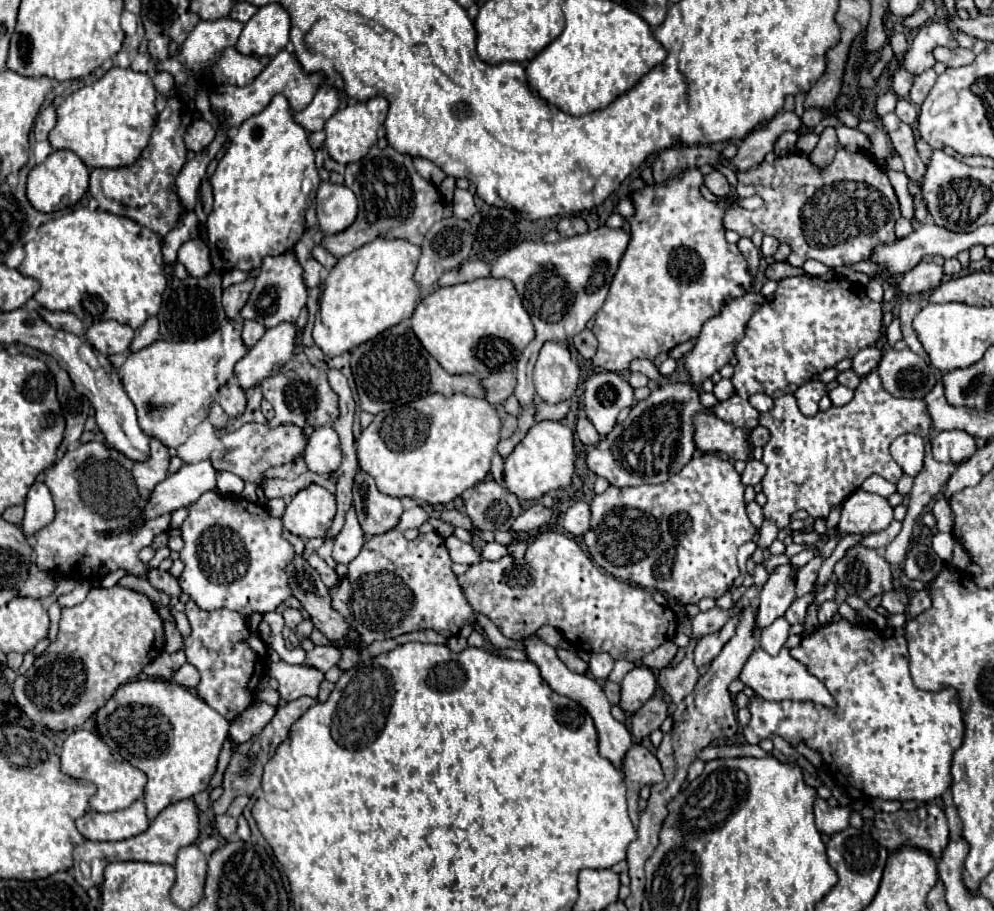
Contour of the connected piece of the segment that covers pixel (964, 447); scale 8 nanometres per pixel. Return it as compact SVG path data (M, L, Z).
M947 430L939 432L931 440L931 452L937 462L953 462L961 464L963 460L975 454L975 438L961 430Z

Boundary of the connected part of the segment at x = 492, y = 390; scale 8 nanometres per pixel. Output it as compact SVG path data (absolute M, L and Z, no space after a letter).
M499 372L499 374L491 374L489 378L483 380L483 386L487 390L487 402L491 406L497 406L501 402L505 402L505 398L509 398L515 392L515 374L513 372Z

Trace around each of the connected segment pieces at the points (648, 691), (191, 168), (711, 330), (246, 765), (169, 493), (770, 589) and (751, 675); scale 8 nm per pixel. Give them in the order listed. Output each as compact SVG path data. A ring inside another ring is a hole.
M635 666L621 682L621 702L623 712L637 712L657 690L657 680L653 670L645 666Z
M221 126L221 130L217 132L215 140L205 150L201 150L199 154L195 154L195 158L189 160L183 166L183 170L179 172L179 176L177 176L177 194L179 194L181 206L185 210L193 210L193 206L195 206L197 190L199 190L199 184L201 184L201 178L205 176L207 164L217 156L219 148L223 146L223 142L227 138L223 132L225 132L225 128Z
M747 292L745 296L727 302L725 308L721 310L721 314L715 316L715 318L711 318L711 320L703 326L703 330L701 330L701 334L699 334L699 338L697 338L695 348L693 348L689 354L683 356L683 364L685 364L685 370L687 370L689 376L691 376L691 384L701 386L707 378L711 378L715 372L719 372L719 370L729 362L729 358L733 356L733 350L735 350L737 342L743 338L743 328L745 328L747 320L753 316L755 310L759 310L759 306L761 306L763 302L765 302L765 298L763 298L761 294L757 294L757 292Z
M305 696L305 698L297 698L297 700L293 700L293 702L287 702L283 708L277 710L275 718L263 728L261 734L253 736L251 740L239 744L239 746L235 748L235 754L233 754L227 770L225 770L223 794L221 794L221 798L219 798L217 802L213 802L213 812L215 812L217 816L219 816L219 814L225 814L225 812L227 812L227 806L229 806L237 796L253 796L253 794L261 788L263 768L265 768L265 764L275 756L275 750L279 748L279 744L285 742L291 724L293 724L295 720L299 720L299 718L305 714L305 710L309 710L309 708L315 706L317 702L319 702L317 698L307 698L307 696Z
M209 460L197 464L185 464L175 474L169 474L159 482L151 494L151 500L143 512L143 518L157 518L177 508L191 506L207 490L215 490L215 468Z
M777 566L759 594L759 606L755 614L755 632L767 628L775 618L785 616L787 608L795 600L795 574L791 566Z
M757 648L745 668L741 670L739 680L743 680L749 688L755 690L757 696L761 696L763 700L769 702L781 702L781 700L797 700L797 702L813 702L825 708L835 708L837 702L833 700L833 696L829 694L829 690L823 686L823 682L819 682L819 678L815 678L805 666L803 662L791 658L789 648L781 648L781 652L777 656L769 656L763 648Z

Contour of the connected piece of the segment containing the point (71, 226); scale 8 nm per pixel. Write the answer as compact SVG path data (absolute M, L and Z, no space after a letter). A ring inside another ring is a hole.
M85 206L41 224L37 230L37 238L25 244L25 260L21 262L19 272L39 282L41 288L33 298L45 310L73 312L87 326L101 320L117 320L119 324L127 324L135 330L141 328L149 316L155 316L159 312L161 296L167 284L163 272L161 240L153 230L147 230L135 220L103 210L91 212Z

